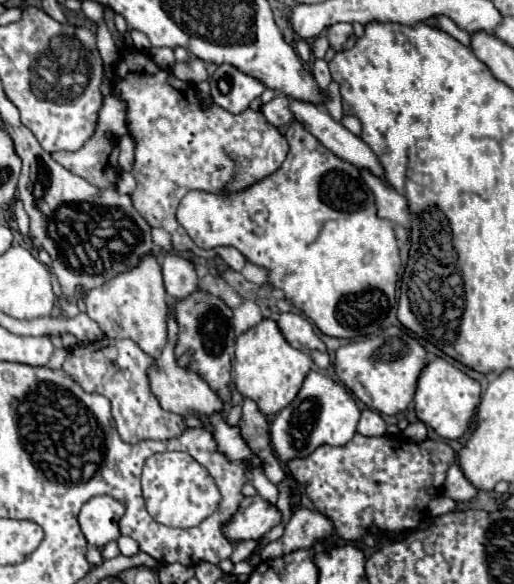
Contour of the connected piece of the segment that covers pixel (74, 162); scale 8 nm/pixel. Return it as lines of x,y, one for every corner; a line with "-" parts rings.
116,95
105,96
102,107
99,109
97,127
95,127
95,133
91,135
91,139
79,151
73,151
73,153
67,153
67,151
51,153
53,161
57,161
59,165
63,165
71,173
83,177
85,181
89,181
91,185
95,185
99,189
115,187
117,185
117,177
119,177
119,163
117,163
119,141
117,139
121,139
127,133
127,127
125,127
125,109
127,109
127,105
123,101
119,101

